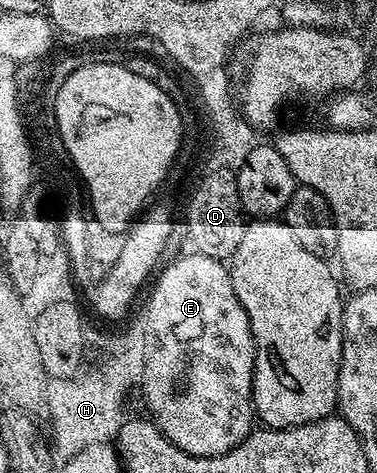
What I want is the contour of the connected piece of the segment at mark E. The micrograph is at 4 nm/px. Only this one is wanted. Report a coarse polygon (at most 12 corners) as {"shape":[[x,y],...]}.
{"shape":[[226,262],[160,270],[139,378],[175,447],[255,429],[257,345]]}

